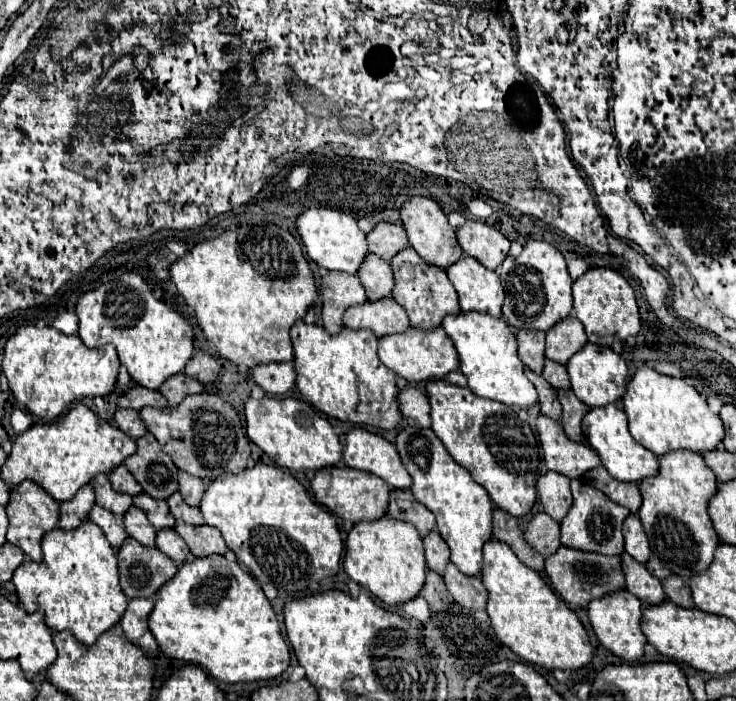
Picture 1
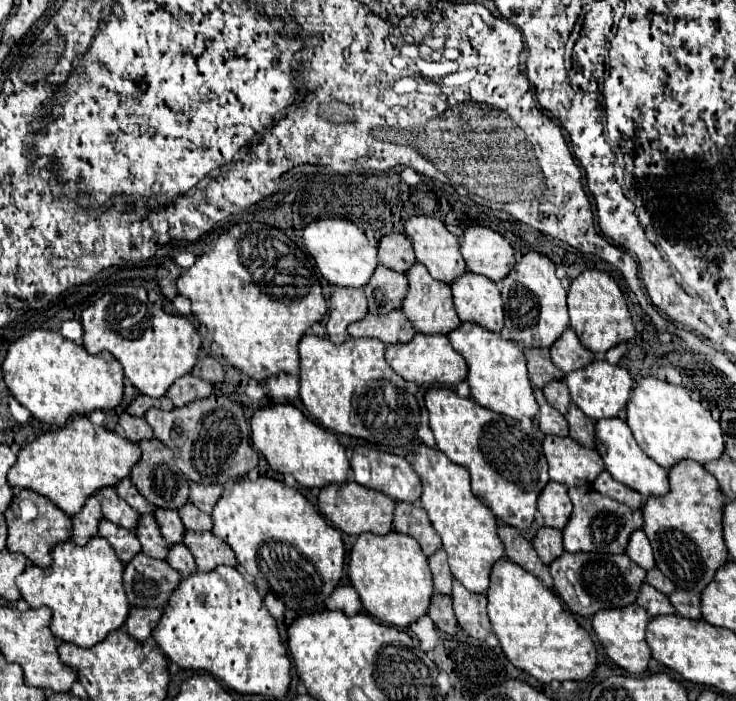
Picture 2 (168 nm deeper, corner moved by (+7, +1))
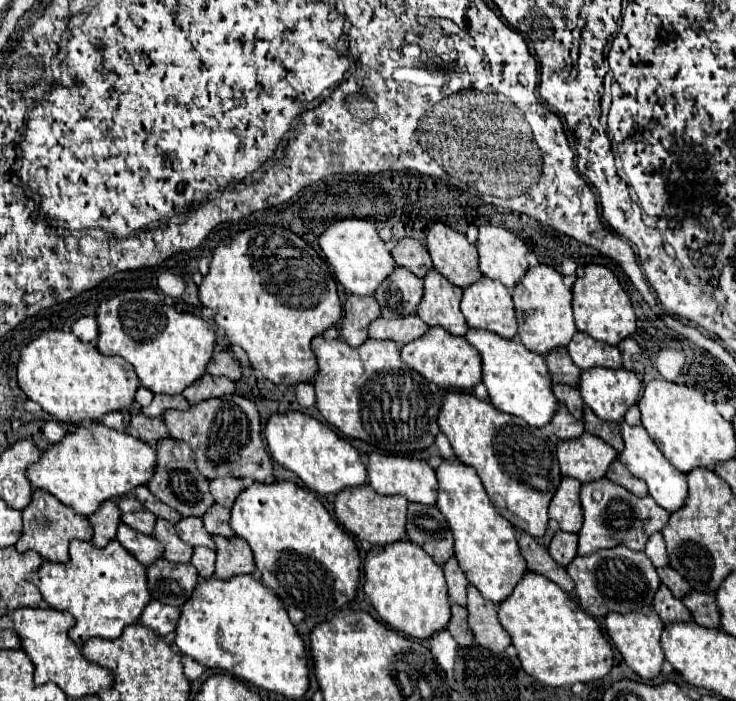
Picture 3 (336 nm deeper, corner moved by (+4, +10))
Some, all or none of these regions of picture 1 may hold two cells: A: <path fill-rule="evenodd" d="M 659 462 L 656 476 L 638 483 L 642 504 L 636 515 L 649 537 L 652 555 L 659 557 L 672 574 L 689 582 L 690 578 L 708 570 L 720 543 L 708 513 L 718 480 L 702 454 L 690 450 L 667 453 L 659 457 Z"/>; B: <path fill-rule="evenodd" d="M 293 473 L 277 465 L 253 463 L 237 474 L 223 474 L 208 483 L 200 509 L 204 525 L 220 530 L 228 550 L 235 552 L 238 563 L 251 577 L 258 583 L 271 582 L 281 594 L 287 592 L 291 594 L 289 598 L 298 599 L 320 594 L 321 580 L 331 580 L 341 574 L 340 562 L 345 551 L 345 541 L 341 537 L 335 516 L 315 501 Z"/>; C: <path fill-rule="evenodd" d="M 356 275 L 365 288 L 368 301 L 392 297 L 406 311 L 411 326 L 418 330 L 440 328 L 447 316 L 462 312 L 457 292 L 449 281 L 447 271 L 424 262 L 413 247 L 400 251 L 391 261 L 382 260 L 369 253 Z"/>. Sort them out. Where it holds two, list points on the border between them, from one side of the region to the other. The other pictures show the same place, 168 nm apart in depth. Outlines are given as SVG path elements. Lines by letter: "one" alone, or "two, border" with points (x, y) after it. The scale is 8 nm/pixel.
A: one
B: one
C: two, border (390, 261), (394, 282), (391, 290), (392, 296)

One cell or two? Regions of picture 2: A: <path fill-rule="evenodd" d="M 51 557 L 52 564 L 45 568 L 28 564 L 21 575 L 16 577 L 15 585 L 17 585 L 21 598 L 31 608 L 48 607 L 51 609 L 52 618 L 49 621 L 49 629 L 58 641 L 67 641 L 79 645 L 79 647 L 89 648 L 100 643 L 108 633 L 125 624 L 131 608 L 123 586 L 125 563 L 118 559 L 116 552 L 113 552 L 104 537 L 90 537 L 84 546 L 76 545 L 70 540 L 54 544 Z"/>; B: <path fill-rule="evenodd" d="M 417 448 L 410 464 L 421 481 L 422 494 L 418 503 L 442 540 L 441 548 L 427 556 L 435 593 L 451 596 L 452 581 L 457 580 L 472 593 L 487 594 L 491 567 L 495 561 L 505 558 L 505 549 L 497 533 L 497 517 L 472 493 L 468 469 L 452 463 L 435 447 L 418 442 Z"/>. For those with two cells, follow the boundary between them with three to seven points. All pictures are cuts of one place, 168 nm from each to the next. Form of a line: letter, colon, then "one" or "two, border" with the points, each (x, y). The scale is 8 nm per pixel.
A: one
B: two, border (441, 548), (446, 554), (449, 571), (455, 579)

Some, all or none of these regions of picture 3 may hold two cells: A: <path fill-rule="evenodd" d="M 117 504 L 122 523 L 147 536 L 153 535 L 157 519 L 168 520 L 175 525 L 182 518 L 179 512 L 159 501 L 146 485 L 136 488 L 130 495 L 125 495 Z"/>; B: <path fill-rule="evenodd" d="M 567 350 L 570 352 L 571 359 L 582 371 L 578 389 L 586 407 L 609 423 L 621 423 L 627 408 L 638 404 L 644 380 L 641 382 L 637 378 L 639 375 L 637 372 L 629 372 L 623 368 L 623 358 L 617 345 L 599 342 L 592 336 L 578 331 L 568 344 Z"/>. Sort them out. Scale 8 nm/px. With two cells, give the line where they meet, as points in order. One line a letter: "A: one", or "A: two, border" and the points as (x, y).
A: two, border (134, 493), (133, 495), (138, 501), (157, 518)
B: two, border (622, 368), (595, 366), (588, 367), (582, 371)

